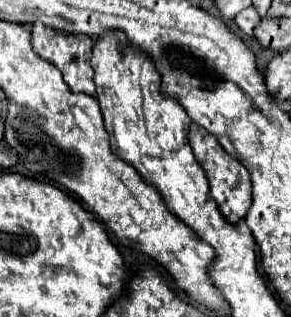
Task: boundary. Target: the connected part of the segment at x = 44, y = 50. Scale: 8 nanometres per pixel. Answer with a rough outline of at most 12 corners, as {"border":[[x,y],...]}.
{"border":[[32,24],[34,50],[70,92],[94,96],[92,38]]}

